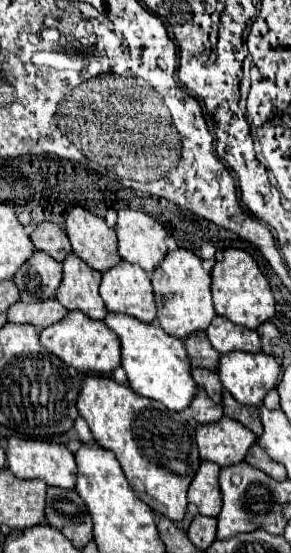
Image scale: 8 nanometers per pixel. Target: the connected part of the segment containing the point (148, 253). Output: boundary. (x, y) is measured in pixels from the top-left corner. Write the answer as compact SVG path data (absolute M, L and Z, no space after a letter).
M118 210L116 234L120 256L146 272L154 272L168 254L166 230L140 210Z

